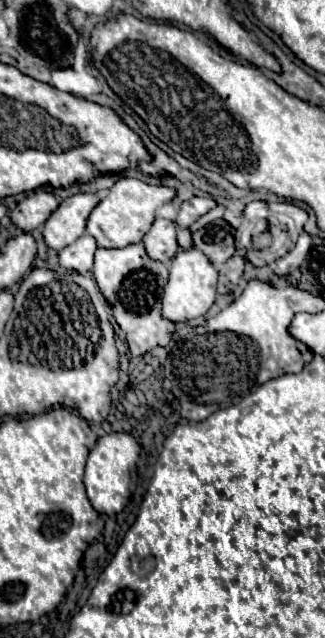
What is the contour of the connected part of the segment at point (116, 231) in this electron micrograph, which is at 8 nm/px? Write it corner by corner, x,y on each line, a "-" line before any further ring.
120,177
88,215
86,233
96,239
98,247
104,247
104,249
120,249
132,243
140,243
144,237
144,231
148,231
148,227
154,221
156,209
168,203
174,195
176,191
170,187
154,187
140,179

